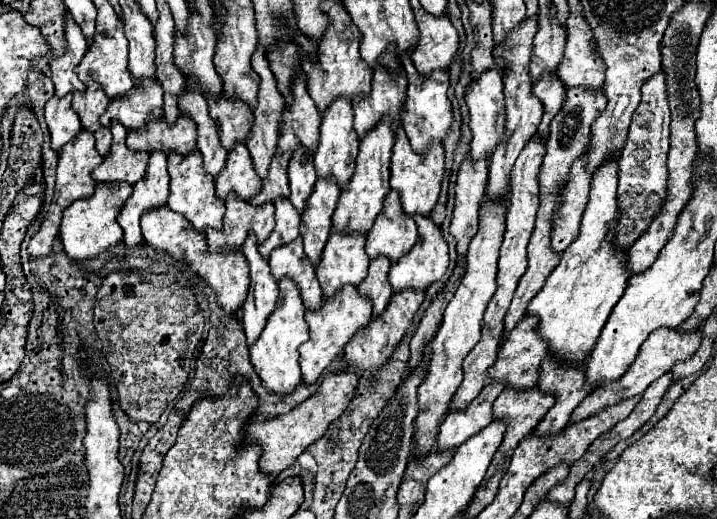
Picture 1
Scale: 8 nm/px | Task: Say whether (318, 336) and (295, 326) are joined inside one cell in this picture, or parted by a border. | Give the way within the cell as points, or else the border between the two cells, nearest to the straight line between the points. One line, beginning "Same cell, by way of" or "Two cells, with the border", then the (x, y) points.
Two cells, with the border (302, 380), (302, 376), (300, 375), (298, 349), (301, 344), (304, 344), (309, 339), (309, 327), (304, 319), (305, 310)

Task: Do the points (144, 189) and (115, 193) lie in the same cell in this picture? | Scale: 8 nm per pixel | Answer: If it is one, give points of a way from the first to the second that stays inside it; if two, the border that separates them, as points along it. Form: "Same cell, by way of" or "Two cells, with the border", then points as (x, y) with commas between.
Two cells, with the border (124, 243), (123, 227), (118, 223), (118, 217), (122, 212), (123, 206), (133, 193), (132, 185)

